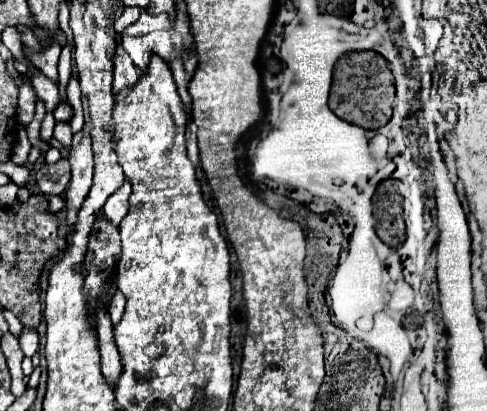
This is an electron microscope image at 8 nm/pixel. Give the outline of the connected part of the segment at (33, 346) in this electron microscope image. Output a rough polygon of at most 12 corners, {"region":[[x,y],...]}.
{"region":[[21,329],[20,349],[33,357],[39,349],[37,329]]}

